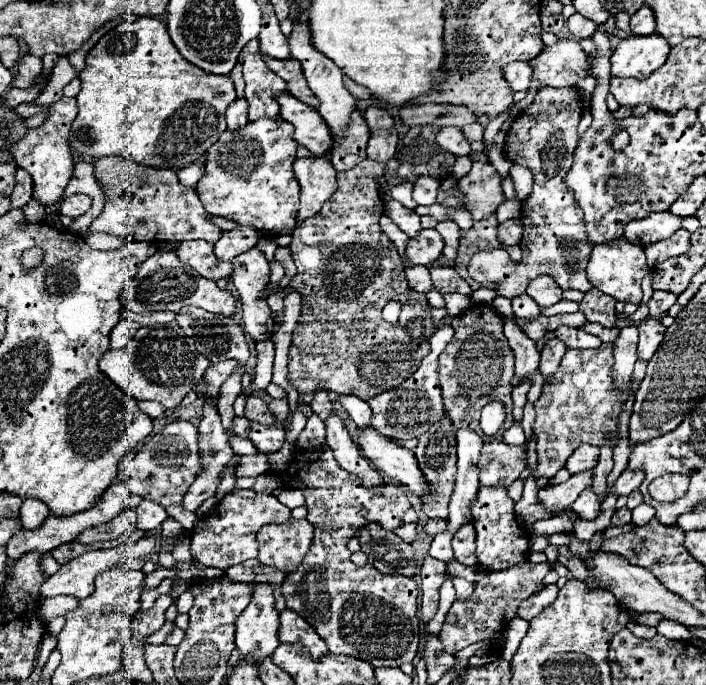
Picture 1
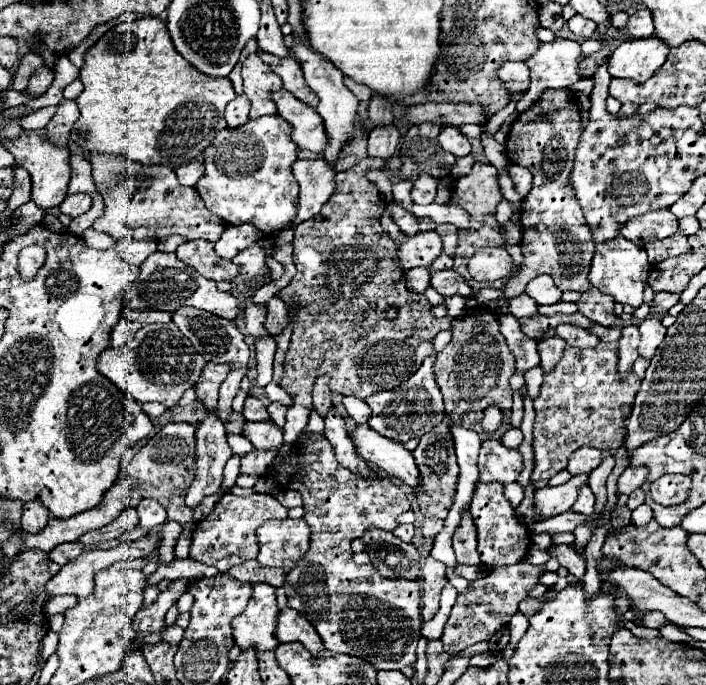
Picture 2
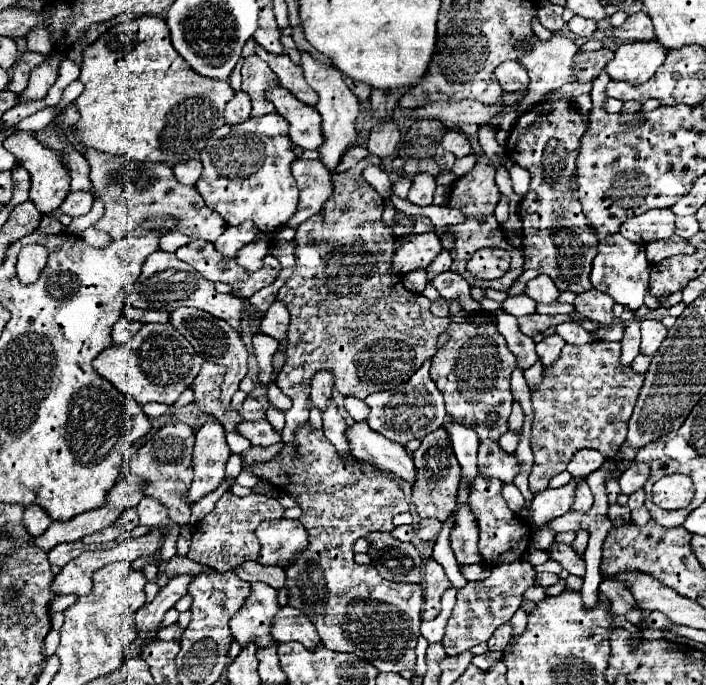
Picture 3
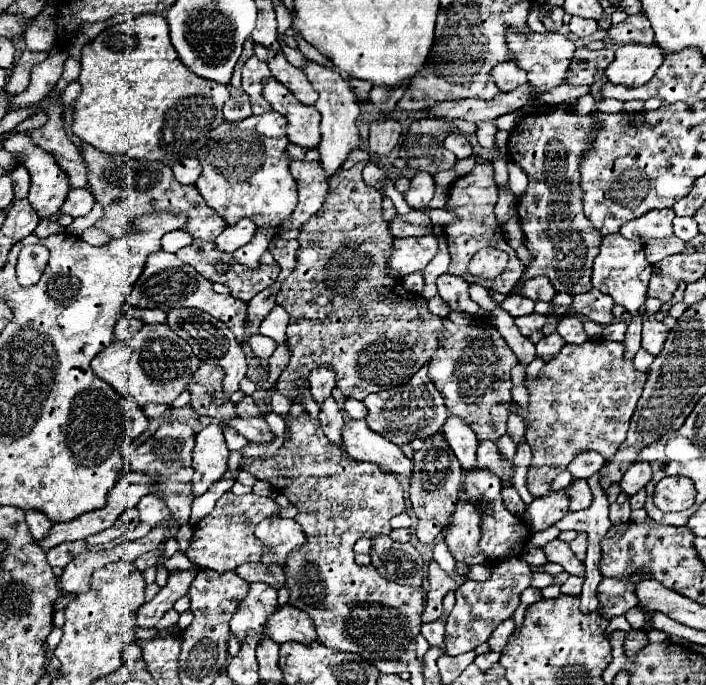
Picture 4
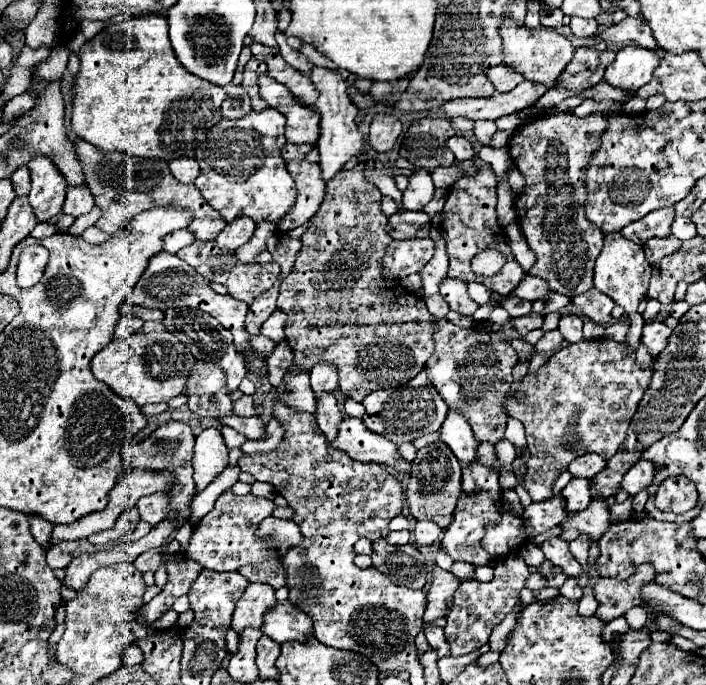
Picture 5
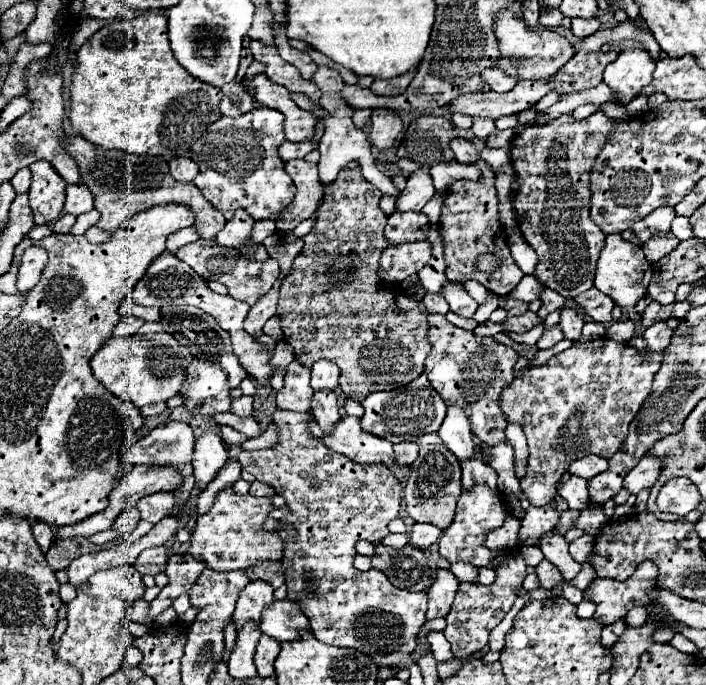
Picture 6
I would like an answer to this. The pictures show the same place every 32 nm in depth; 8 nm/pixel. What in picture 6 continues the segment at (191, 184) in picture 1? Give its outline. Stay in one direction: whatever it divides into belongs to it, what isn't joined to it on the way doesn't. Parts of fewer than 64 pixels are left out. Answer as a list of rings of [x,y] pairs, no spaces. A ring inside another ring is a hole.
[[[186,156],[172,158],[168,164],[170,164],[170,174],[172,174],[176,180],[192,182],[194,176],[198,174],[198,166],[196,166],[196,162],[192,162],[192,160],[186,158]]]

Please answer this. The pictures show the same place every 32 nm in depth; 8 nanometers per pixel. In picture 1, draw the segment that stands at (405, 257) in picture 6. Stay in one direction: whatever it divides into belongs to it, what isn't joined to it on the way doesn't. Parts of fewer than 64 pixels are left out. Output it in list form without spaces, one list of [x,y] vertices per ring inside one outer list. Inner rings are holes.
[[[422,230],[406,244],[406,262],[404,266],[430,266],[442,256],[442,236],[436,230]]]

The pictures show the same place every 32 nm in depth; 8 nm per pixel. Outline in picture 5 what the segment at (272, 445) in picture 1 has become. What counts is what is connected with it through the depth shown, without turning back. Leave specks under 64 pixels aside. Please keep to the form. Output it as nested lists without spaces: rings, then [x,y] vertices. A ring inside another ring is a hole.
[[[228,414],[228,416],[220,416],[218,422],[226,424],[226,426],[232,426],[240,434],[244,434],[248,440],[258,440],[258,438],[262,438],[266,434],[264,422],[260,418],[256,418],[256,416],[252,416],[252,418],[240,418],[236,414]]]

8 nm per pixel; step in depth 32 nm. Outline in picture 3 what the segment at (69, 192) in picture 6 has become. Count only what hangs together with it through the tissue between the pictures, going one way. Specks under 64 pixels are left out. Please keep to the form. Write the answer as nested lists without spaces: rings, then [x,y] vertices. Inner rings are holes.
[[[78,190],[78,192],[70,192],[64,200],[64,204],[60,206],[60,210],[68,216],[82,216],[82,214],[88,214],[90,208],[92,208],[92,202],[94,202],[94,196],[92,192],[86,192],[86,190]]]

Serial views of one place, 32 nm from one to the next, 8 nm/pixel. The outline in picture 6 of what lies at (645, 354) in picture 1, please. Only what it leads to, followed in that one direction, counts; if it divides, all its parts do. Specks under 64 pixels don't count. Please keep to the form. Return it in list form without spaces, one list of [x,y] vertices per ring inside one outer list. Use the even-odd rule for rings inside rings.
[[[656,322],[654,326],[650,326],[644,332],[644,340],[646,340],[648,348],[652,348],[654,352],[662,352],[670,346],[672,334],[674,334],[674,330],[666,322]]]

